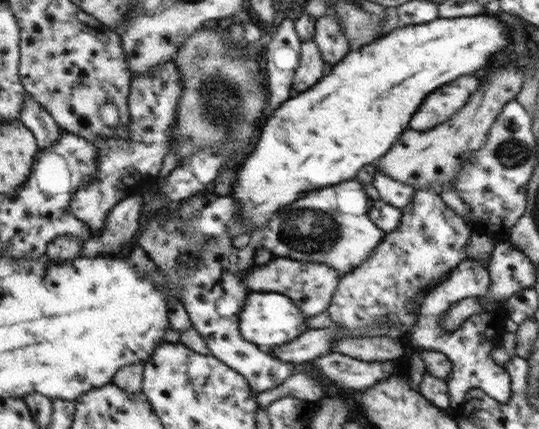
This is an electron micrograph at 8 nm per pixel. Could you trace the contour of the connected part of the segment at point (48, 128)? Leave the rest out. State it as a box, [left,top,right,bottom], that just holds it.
[21,95,64,150]

